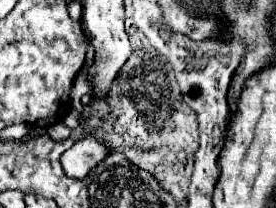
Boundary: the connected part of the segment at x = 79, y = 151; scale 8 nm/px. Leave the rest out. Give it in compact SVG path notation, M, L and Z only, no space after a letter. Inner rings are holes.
M83 138L77 140L67 152L61 156L61 166L69 178L85 178L105 156L109 154L109 148L95 140L95 138Z

